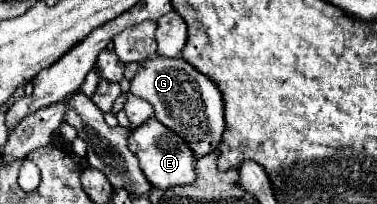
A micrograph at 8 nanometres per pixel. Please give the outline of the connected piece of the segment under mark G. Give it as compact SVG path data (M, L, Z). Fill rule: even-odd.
M150 56L142 60L140 70L130 82L130 92L148 100L154 106L156 120L186 140L196 158L202 158L218 148L226 124L222 94L210 78L200 74L186 60L162 56Z

